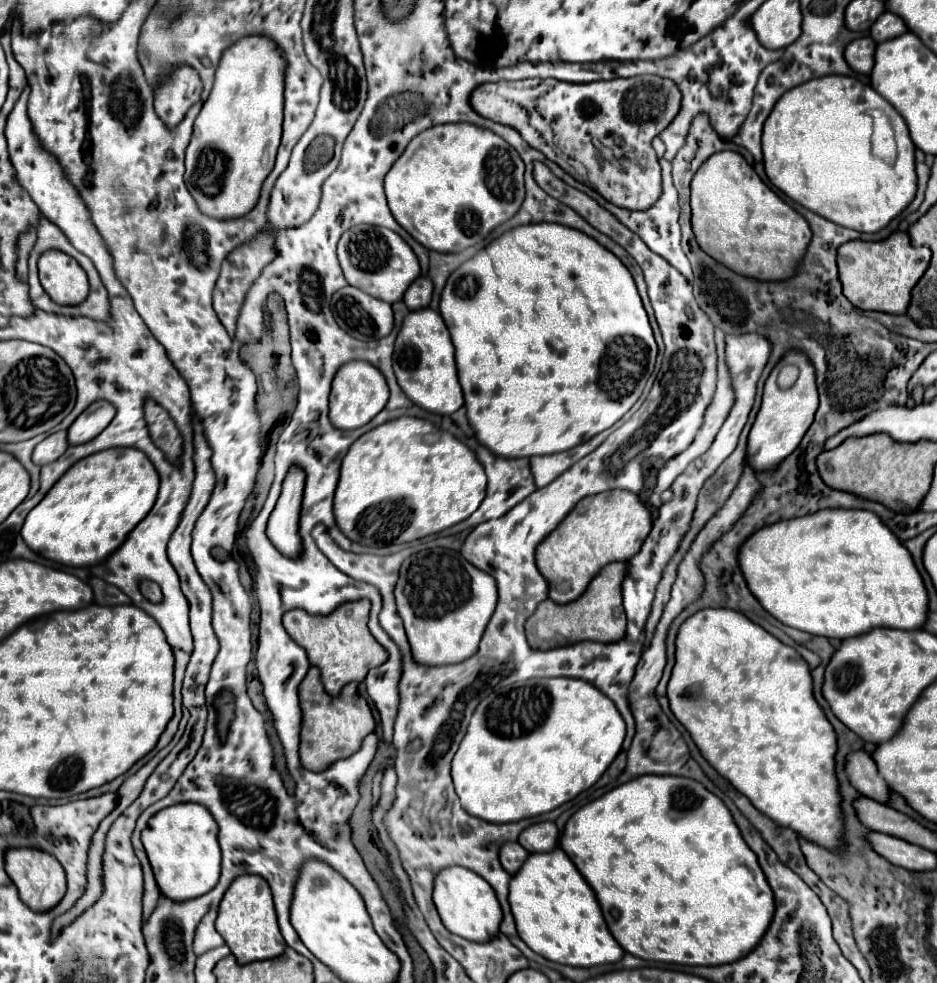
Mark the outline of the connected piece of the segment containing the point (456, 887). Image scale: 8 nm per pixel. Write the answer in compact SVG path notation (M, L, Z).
M461 866L441 870L435 878L433 900L435 900L437 912L449 932L459 934L461 938L471 940L471 942L489 942L499 934L499 926L503 920L501 904L495 896L495 890L491 888L491 884L487 884L479 874L475 874L467 868L461 868Z

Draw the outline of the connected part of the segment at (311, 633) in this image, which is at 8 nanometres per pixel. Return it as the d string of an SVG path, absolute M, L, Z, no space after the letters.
M357 600L341 604L331 616L311 616L303 610L289 610L283 616L287 634L303 646L309 662L321 670L321 680L331 696L337 696L349 682L363 682L367 672L387 660L387 650L371 636L367 628L371 604L369 600Z

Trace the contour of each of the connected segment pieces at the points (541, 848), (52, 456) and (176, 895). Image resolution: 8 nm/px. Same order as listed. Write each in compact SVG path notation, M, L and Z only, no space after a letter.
M555 822L533 824L521 832L519 844L529 852L551 852L559 844L559 830Z
M61 430L61 432L55 432L51 436L47 436L43 442L39 442L35 446L35 452L33 452L33 462L39 464L39 466L45 466L45 464L51 464L55 462L65 450L67 450L67 432Z
M195 802L173 804L149 820L141 834L141 842L147 850L161 894L173 900L189 900L209 892L217 884L221 874L221 848L217 834L219 826L211 812Z

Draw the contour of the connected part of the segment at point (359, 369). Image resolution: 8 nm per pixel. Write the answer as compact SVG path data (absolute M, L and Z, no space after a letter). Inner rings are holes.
M347 362L343 364L331 386L331 396L329 396L329 418L331 424L339 430L355 430L371 422L387 404L389 400L389 388L385 382L385 376L369 362Z

